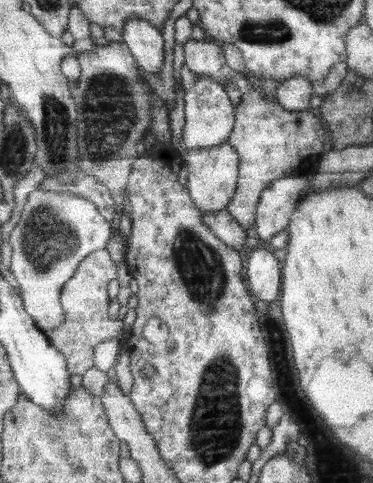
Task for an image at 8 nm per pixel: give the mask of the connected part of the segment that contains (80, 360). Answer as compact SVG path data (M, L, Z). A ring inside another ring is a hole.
M108 249L92 252L76 270L74 277L64 286L61 302L67 313L67 320L55 331L46 333L51 344L59 349L68 362L70 374L83 376L95 365L95 347L109 339L122 339L127 334L122 320L111 317L109 285L118 277L118 267L110 257Z

